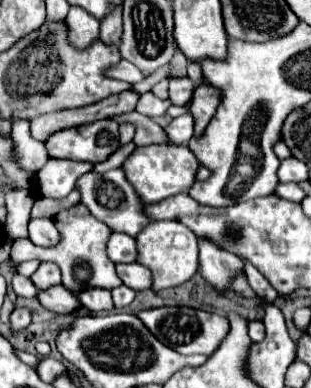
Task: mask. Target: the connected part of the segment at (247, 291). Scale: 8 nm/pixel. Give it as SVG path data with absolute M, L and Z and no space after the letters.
M239 275L239 277L233 281L233 289L231 289L231 291L233 291L233 293L239 293L239 295L245 295L245 297L255 297L255 293L253 293L253 289L249 287L245 275Z

